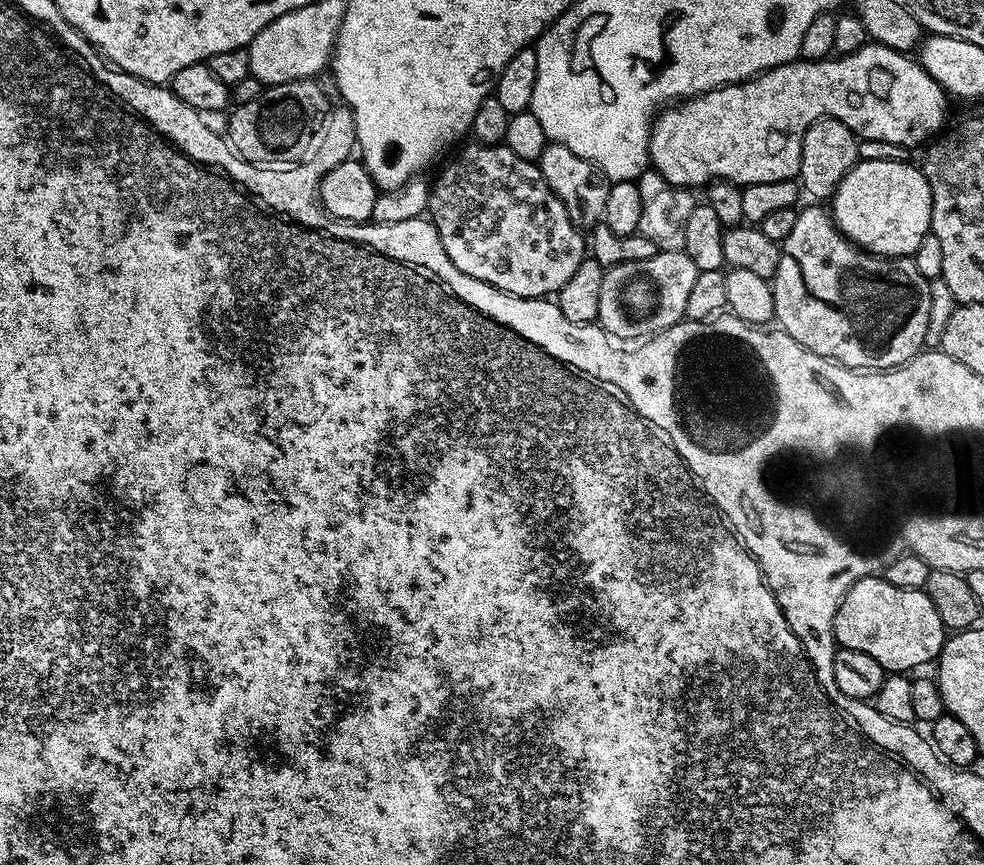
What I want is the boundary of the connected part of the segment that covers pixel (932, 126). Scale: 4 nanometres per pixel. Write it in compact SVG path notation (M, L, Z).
M869 42L863 44L857 52L851 52L845 56L837 55L835 58L826 60L805 60L803 58L797 58L791 60L788 64L771 68L768 72L762 72L760 75L752 77L751 80L744 81L742 84L725 84L722 88L715 88L713 92L706 92L702 96L693 96L683 102L673 103L667 110L661 111L653 123L652 136L648 139L648 159L651 167L660 172L662 178L672 183L674 188L680 189L696 190L699 184L701 186L707 186L717 180L728 180L732 184L741 186L757 184L758 182L796 180L799 177L800 163L802 162L802 138L806 134L808 127L815 120L825 118L841 120L851 132L856 133L860 140L894 142L898 146L912 150L915 149L915 144L921 144L921 146L927 145L945 127L944 119L948 116L948 102L950 100L944 88L938 82L932 80L926 69L913 59L911 55L897 52L884 44Z

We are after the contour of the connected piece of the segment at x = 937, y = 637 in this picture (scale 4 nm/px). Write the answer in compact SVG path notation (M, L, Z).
M883 575L867 576L854 582L850 590L844 593L838 614L834 618L834 634L837 645L850 650L862 650L862 654L870 654L874 662L878 662L892 674L908 674L911 668L920 668L937 659L944 648L946 629L942 618L938 618L938 610L934 610L934 602L923 590L898 590L898 586L890 586Z

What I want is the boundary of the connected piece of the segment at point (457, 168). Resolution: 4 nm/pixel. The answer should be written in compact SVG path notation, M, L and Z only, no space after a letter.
M472 142L469 148L462 149L461 152L441 170L440 177L438 177L436 181L431 181L428 209L426 212L431 219L432 225L436 227L437 240L442 242L442 246L446 250L450 262L454 262L454 266L458 266L458 270L470 274L470 278L478 278L498 290L509 292L515 296L539 300L559 293L560 288L566 286L566 282L570 282L570 274L574 274L574 270L578 270L580 263L586 259L585 233L577 228L576 223L569 218L566 212L566 206L562 206L558 194L554 194L554 190L550 190L546 178L540 173L539 163L518 158L518 154L514 154L514 150L510 150L503 142L498 144Z

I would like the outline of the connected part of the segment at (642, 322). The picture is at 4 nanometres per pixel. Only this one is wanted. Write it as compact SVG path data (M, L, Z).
M658 250L654 258L642 258L642 262L622 262L607 269L602 278L602 294L598 298L600 327L617 341L640 342L679 324L685 319L686 298L690 298L696 273L694 262L683 250Z

